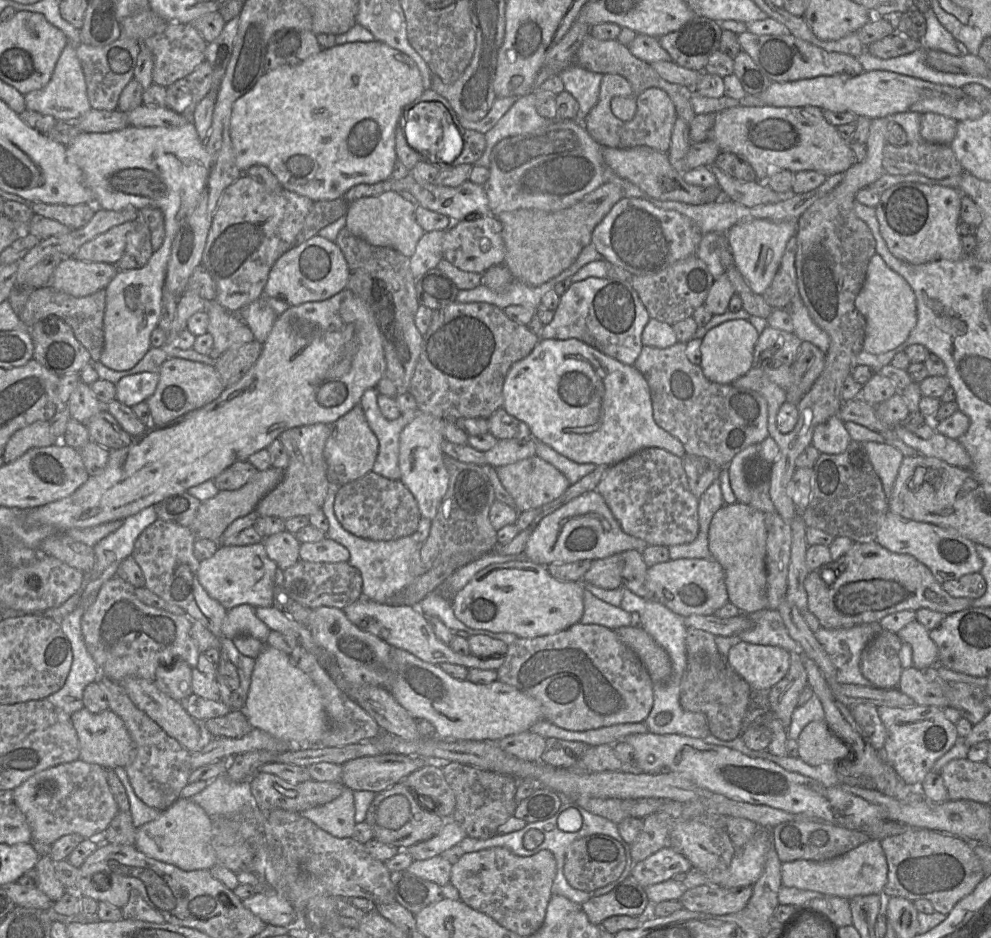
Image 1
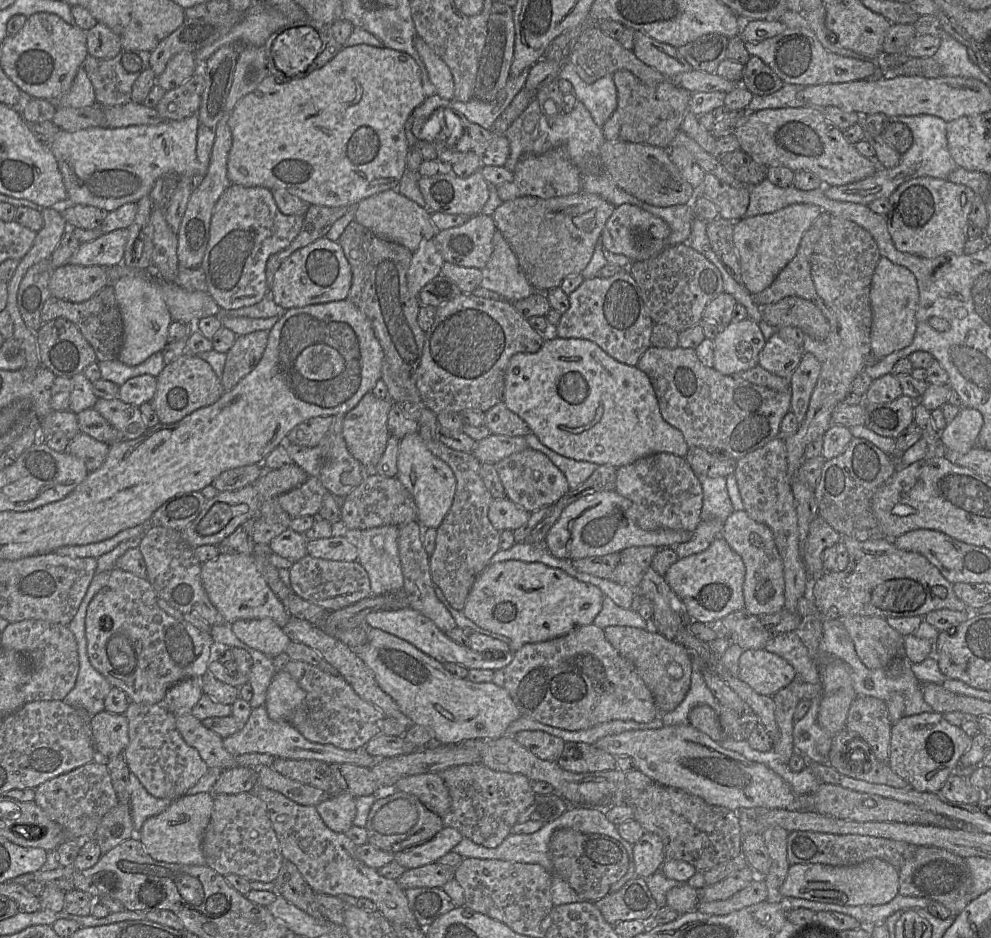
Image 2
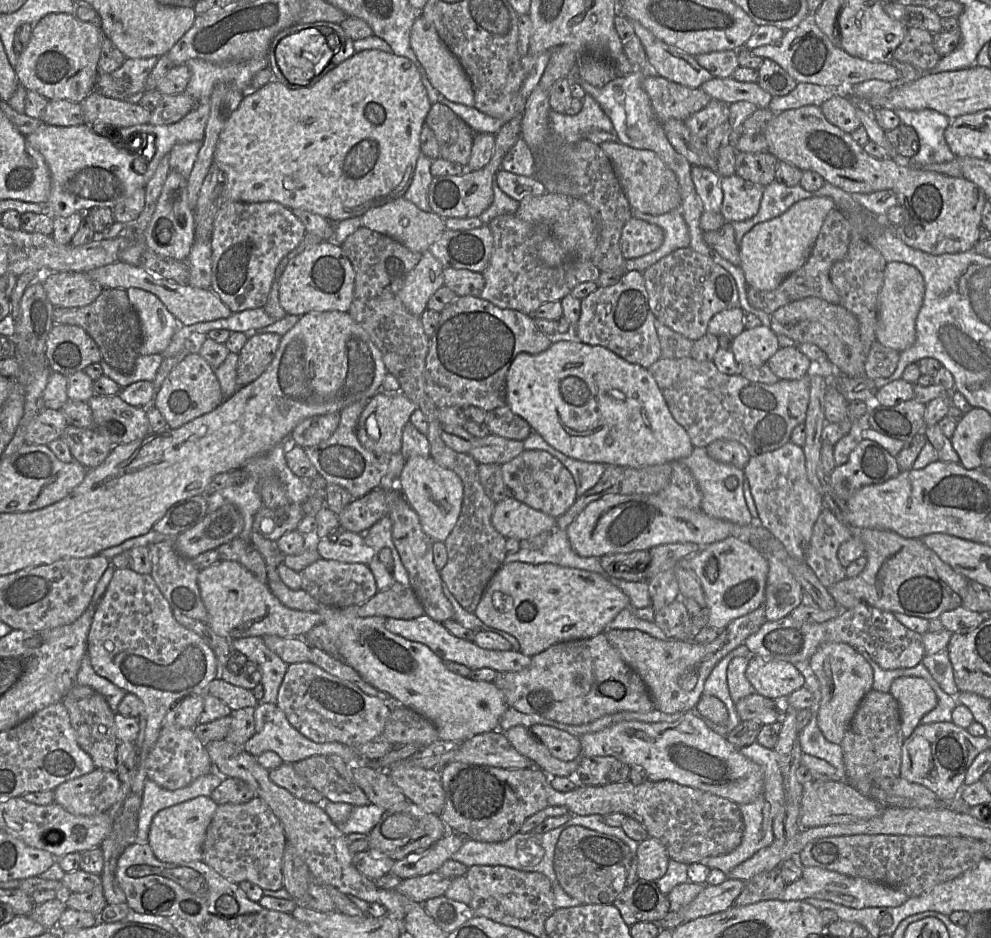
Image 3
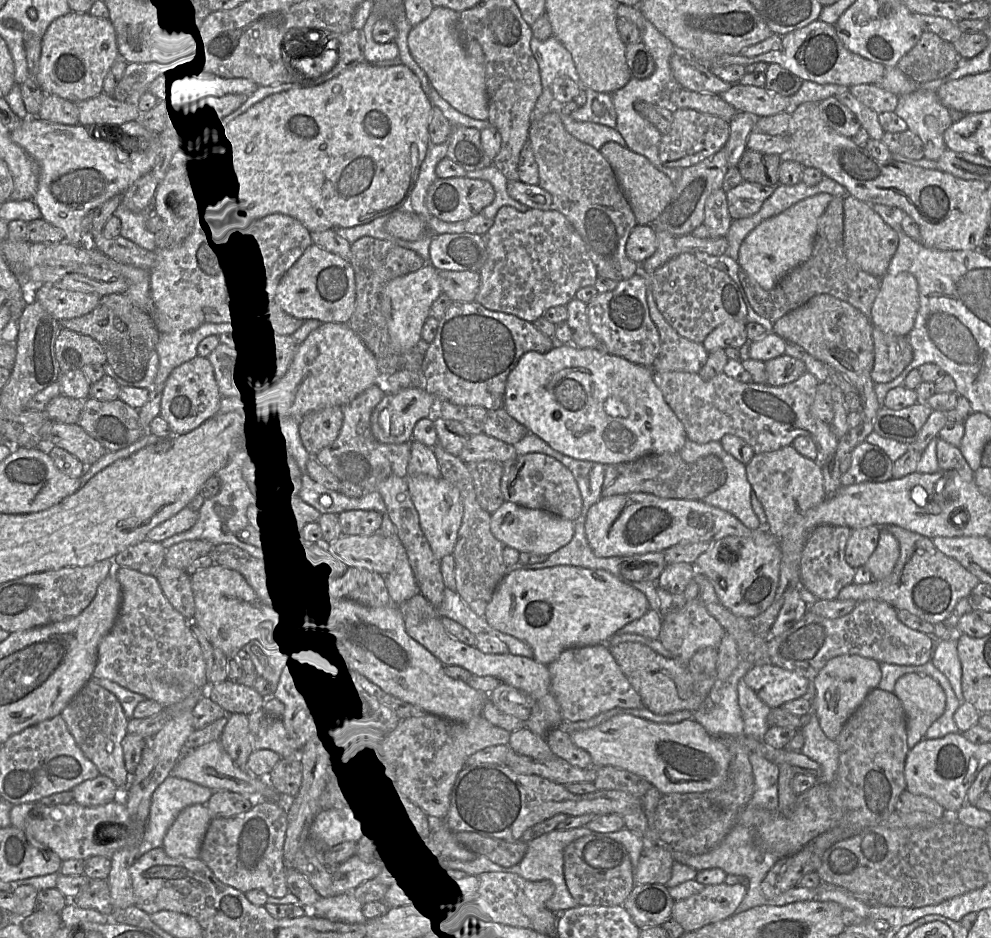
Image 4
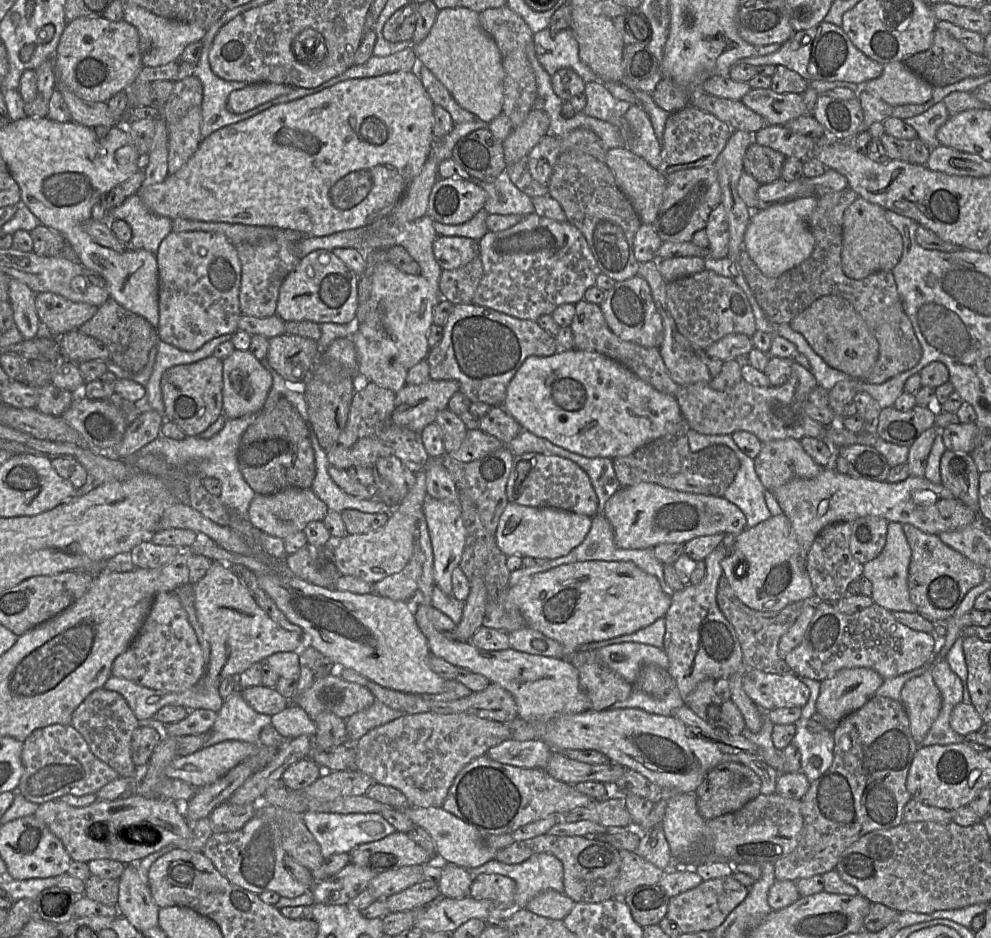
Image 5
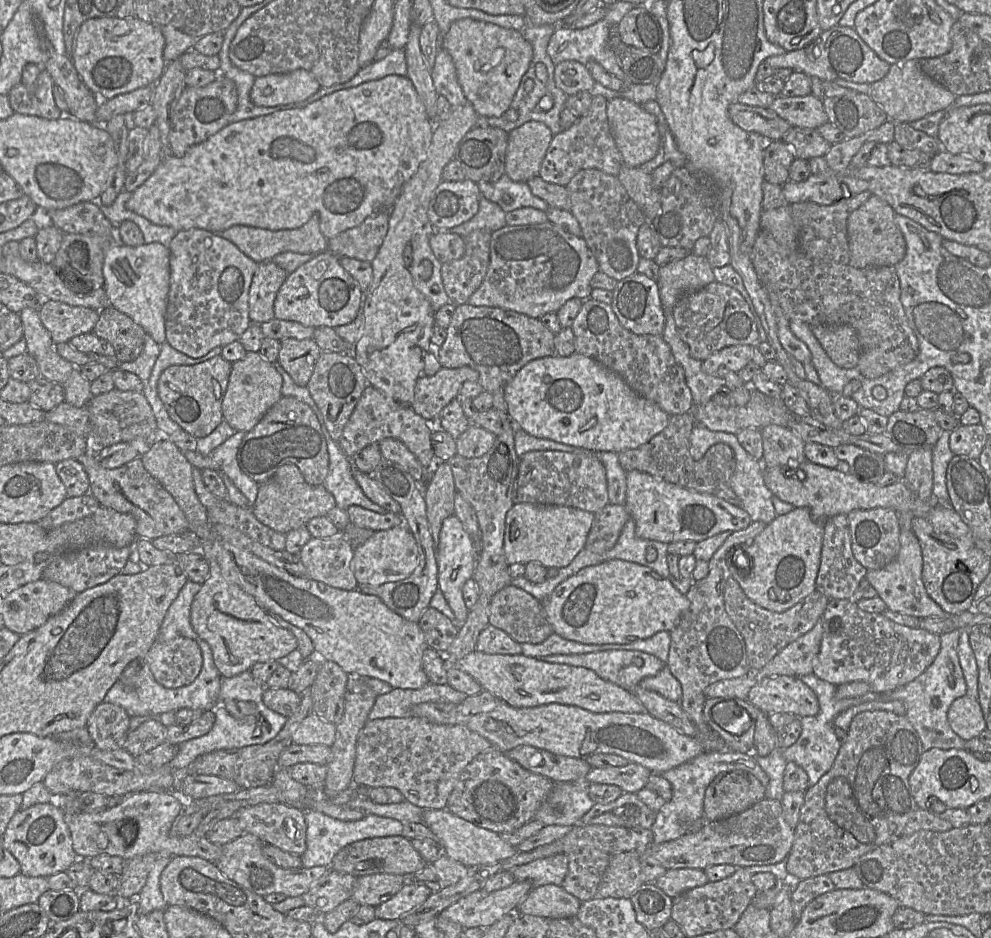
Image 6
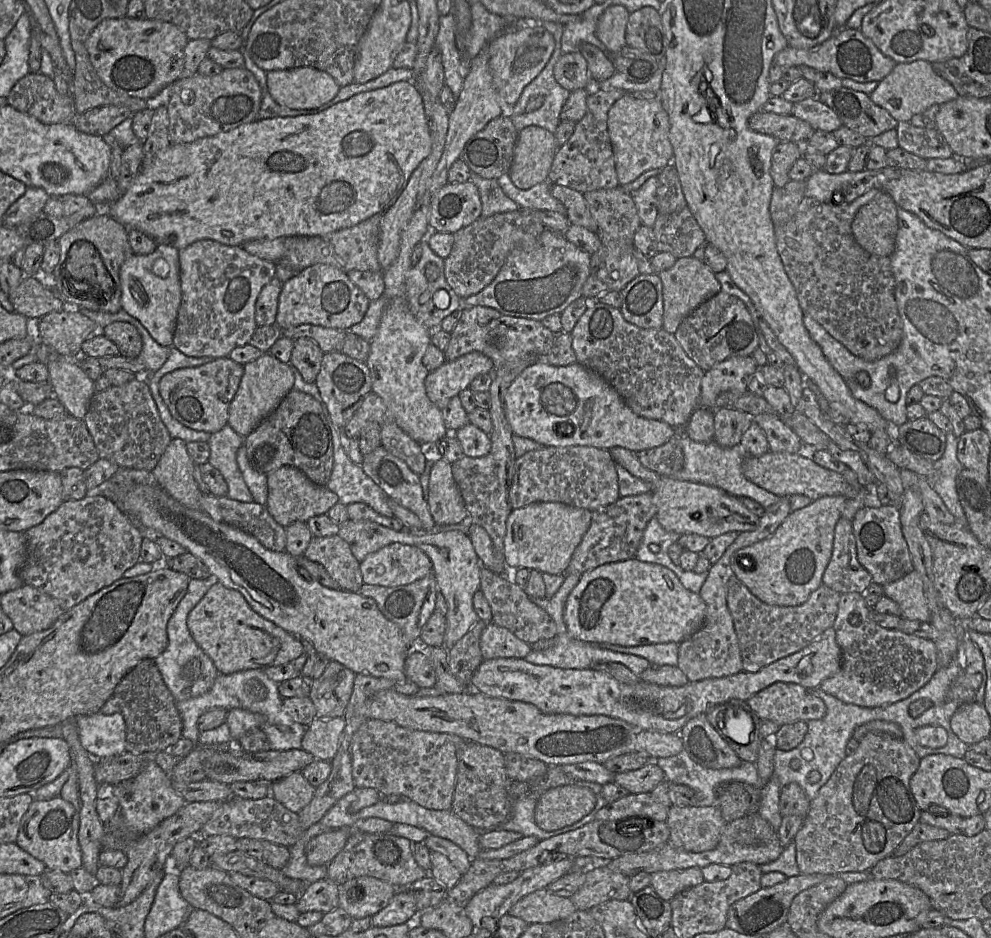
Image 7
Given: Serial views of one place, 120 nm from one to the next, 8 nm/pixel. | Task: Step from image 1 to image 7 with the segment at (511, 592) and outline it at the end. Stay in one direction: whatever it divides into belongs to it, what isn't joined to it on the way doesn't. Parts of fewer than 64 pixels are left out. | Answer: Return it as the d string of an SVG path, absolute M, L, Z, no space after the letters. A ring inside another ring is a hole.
M632 558L583 573L567 598L564 621L572 636L585 642L641 646L684 641L702 626L705 612L699 594L687 590L670 569Z

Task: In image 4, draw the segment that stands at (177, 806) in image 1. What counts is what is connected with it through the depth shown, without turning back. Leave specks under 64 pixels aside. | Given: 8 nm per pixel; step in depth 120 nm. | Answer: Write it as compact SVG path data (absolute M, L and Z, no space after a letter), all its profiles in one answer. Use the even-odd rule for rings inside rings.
M204 804L184 808L165 834L162 848L170 857L199 858L211 820L209 810Z

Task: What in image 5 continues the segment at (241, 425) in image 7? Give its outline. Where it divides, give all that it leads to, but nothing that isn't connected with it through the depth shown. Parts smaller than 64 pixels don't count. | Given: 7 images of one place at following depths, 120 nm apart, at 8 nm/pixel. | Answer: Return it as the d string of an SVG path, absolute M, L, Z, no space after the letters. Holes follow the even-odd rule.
M235 349L223 362L223 414L228 419L259 413L272 386L272 375L248 350Z

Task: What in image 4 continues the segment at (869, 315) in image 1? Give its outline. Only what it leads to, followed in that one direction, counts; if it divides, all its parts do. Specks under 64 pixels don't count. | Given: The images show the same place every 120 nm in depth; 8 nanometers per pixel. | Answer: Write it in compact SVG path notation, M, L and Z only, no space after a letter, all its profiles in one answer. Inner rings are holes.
M886 273L881 277L870 321L883 332L907 336L914 326L919 305L918 282L911 273Z

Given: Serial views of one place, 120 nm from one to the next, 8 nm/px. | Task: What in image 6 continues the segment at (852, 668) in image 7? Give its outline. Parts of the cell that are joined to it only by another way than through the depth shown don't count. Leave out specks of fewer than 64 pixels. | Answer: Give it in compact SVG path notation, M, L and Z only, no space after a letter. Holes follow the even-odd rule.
M853 599L829 600L821 622L822 639L812 674L835 686L865 682L876 696L912 682L934 662L940 650L940 636L896 624L883 614L864 612Z

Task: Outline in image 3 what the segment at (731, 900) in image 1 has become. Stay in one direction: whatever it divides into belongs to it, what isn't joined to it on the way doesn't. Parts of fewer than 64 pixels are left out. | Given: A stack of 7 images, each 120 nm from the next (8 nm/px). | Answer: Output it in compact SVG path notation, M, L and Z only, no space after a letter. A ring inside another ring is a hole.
M778 867L761 872L745 882L733 906L740 907L760 901L779 899L786 887Z

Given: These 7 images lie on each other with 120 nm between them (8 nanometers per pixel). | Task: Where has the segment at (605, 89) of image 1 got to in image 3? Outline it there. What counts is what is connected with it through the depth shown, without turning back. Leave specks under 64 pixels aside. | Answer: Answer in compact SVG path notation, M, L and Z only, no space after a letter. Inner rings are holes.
M655 75L643 80L643 88L661 122L669 119L684 121L712 100L701 88L690 88Z

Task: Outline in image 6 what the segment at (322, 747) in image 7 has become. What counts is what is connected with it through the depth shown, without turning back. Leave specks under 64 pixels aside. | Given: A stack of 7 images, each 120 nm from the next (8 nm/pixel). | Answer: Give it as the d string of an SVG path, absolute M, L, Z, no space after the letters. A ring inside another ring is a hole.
M315 713L308 715L292 734L292 744L324 744L331 747L335 741L336 725Z

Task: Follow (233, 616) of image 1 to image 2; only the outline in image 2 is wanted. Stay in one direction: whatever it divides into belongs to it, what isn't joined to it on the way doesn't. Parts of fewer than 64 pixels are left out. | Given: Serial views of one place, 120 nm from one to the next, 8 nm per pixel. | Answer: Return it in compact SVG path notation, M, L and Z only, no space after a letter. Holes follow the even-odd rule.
M273 619L237 620L230 626L235 636L247 646L272 658L285 657L291 639Z

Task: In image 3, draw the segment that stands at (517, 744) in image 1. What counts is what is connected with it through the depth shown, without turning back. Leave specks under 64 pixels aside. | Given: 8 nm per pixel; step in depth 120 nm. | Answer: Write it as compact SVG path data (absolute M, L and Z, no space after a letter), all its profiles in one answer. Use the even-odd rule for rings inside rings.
M534 725L529 729L553 757L561 761L573 761L581 756L579 738L546 725Z

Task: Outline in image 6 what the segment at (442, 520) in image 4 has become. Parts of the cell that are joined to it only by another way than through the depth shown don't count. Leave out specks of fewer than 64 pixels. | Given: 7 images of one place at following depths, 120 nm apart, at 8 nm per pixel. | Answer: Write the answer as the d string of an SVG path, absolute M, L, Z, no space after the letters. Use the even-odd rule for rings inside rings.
M455 514L444 519L442 523L439 542L435 546L435 558L438 565L438 589L454 612L455 623L459 627L465 623L469 613L463 599L463 586L467 580L473 578L477 564L477 549L475 542Z

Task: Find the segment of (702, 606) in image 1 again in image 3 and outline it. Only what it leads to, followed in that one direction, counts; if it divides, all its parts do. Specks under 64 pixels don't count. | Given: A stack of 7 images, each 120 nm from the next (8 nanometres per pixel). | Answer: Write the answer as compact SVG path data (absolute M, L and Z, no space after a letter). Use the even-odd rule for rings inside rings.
M727 537L710 545L687 559L704 592L704 614L708 626L717 631L731 621L747 615L763 605L768 576L768 561L754 546L736 537Z

